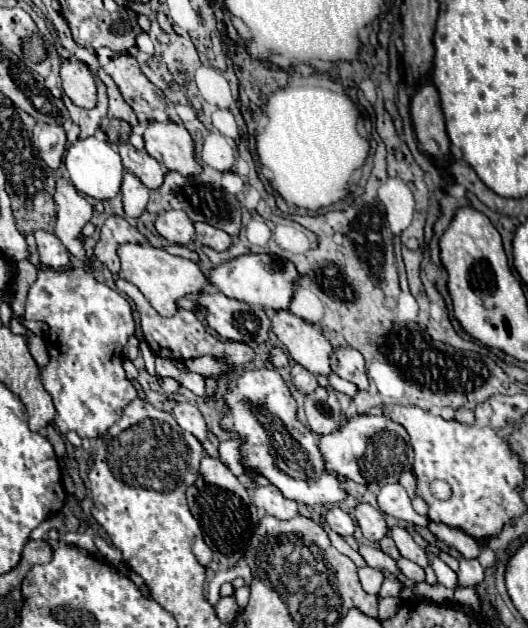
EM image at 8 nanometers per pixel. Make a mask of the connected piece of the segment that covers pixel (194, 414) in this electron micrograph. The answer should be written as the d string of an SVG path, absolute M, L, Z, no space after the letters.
M178 402L172 410L172 416L176 418L178 426L184 430L184 432L190 432L194 434L198 440L204 440L206 438L206 422L202 418L202 414L198 412L198 408L190 402Z

